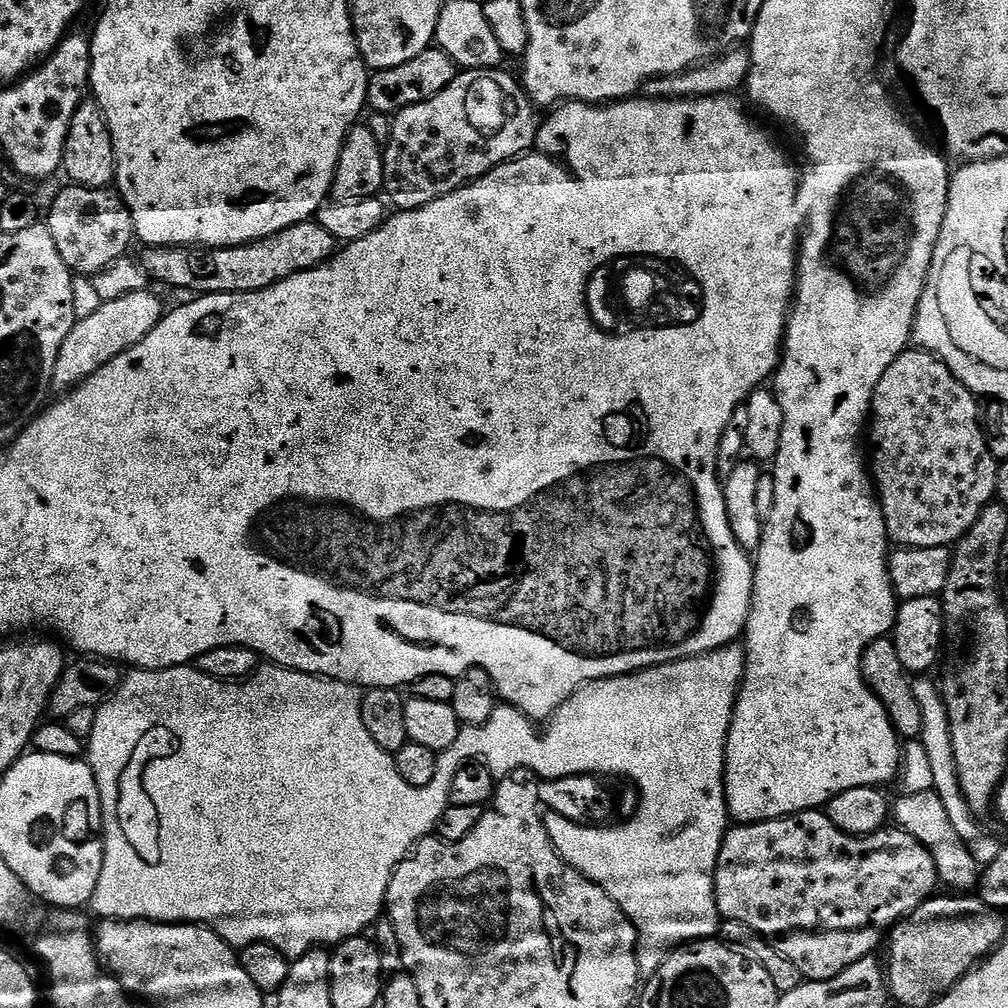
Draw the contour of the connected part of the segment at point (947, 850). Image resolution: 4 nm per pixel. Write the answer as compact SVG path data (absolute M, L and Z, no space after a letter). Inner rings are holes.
M923 792L922 794L901 795L895 800L892 806L892 816L897 824L912 837L918 838L934 858L935 868L939 872L941 881L950 885L954 890L964 890L960 888L972 889L977 885L980 877L979 867L974 862L973 856L966 850L965 842L955 832L955 827L951 825L947 811L943 809L942 800L938 798L936 792Z

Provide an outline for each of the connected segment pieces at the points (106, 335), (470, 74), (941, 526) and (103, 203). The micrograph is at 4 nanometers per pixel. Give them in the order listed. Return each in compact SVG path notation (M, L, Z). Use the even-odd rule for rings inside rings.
M148 288L103 301L97 313L77 320L66 336L62 349L58 352L58 361L55 362L53 387L68 390L80 384L106 362L140 342L158 324L165 311L165 305L162 306L161 300Z
M470 68L461 71L434 98L406 106L391 117L392 140L384 148L384 187L387 199L397 209L409 212L426 206L494 170L499 164L523 157L538 140L538 119L523 83L500 68Z
M906 350L882 374L878 386L874 390L872 399L872 411L870 413L870 436L872 432L872 456L870 452L870 475L874 481L874 487L878 493L880 509L886 522L888 539L893 545L901 548L948 548L955 545L978 522L978 514L987 504L993 503L996 495L996 469L998 461L992 457L986 446L986 438L982 427L982 408L977 397L963 382L951 372L938 357L931 352L923 350Z
M67 187L53 198L52 209L46 212L46 223L50 234L54 234L62 262L66 262L73 273L91 278L118 258L129 255L128 247L134 244L132 215L115 191L108 188Z

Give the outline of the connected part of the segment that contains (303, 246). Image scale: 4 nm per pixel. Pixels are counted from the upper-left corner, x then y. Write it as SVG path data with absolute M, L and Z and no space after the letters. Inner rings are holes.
M316 219L303 220L286 230L278 230L270 238L255 240L252 244L242 246L230 246L229 248L205 248L203 246L173 246L170 248L153 248L151 246L143 249L144 253L138 256L140 265L148 273L153 281L161 280L172 288L181 288L188 294L207 294L209 292L257 292L266 290L266 286L274 286L302 270L317 268L319 264L325 264L332 259L338 251L338 241L330 230L316 221Z

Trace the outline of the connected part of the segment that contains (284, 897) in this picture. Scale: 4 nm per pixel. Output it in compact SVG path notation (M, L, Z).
M733 642L726 648L719 648L703 656L688 656L673 664L655 664L653 668L643 668L641 672L632 672L629 676L589 680L551 716L544 736L536 733L537 725L528 717L511 704L501 703L484 724L461 727L458 738L454 738L454 746L439 753L434 782L425 788L410 786L410 782L398 774L395 755L382 750L382 746L370 738L370 730L366 730L362 723L362 692L355 684L295 672L292 668L281 668L274 663L257 667L243 682L210 678L210 674L202 674L195 666L163 668L157 672L132 670L129 673L129 676L127 673L121 679L120 687L96 708L94 734L90 734L86 742L86 763L92 768L96 779L100 815L104 818L102 874L98 878L90 905L91 911L97 912L97 917L106 920L150 920L157 924L199 924L218 933L233 949L266 942L287 956L289 961L296 960L311 948L341 944L351 936L367 933L381 919L396 867L421 840L431 837L437 831L442 814L449 806L450 782L454 774L466 762L481 760L497 778L511 777L517 770L527 770L532 774L552 772L552 776L556 776L556 772L585 770L624 772L627 776L636 776L640 788L644 788L644 808L640 808L640 816L636 816L628 828L615 828L612 832L604 832L599 838L585 838L576 845L562 842L558 845L560 855L570 858L571 864L587 880L593 880L598 887L606 890L606 894L610 894L615 904L631 918L638 937L636 961L641 977L654 975L669 952L691 941L717 935L722 917L716 908L716 863L724 833L730 827L724 793L724 751L736 695L744 682L744 650L739 643Z

